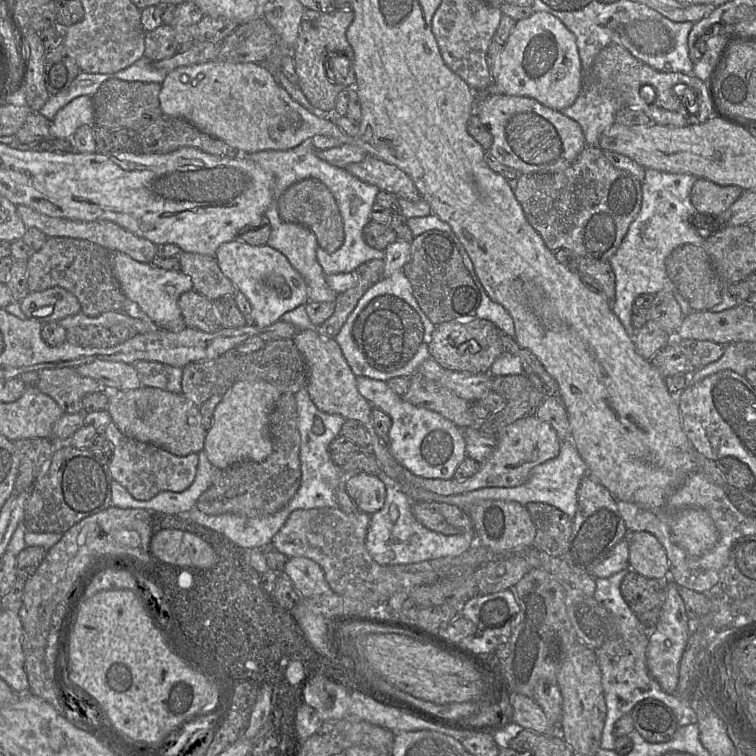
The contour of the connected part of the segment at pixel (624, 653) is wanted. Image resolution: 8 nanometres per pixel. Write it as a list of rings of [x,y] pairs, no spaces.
[[[626,567],[608,578],[595,578],[596,589],[594,598],[603,605],[618,621],[619,637],[605,642],[600,648],[595,649],[597,662],[602,673],[602,689],[606,704],[606,717],[602,731],[601,748],[614,750],[615,737],[613,727],[617,720],[626,714],[641,701],[655,699],[672,709],[678,727],[697,723],[697,716],[687,700],[681,700],[674,694],[666,693],[659,683],[650,675],[646,664],[646,651],[649,632],[644,628],[633,611],[629,608],[620,592],[621,581],[631,570]]]

